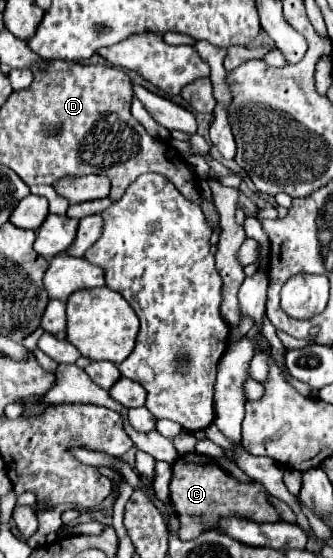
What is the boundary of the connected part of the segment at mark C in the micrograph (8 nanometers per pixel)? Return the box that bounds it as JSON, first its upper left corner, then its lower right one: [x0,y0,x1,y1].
[171,453,277,541]

